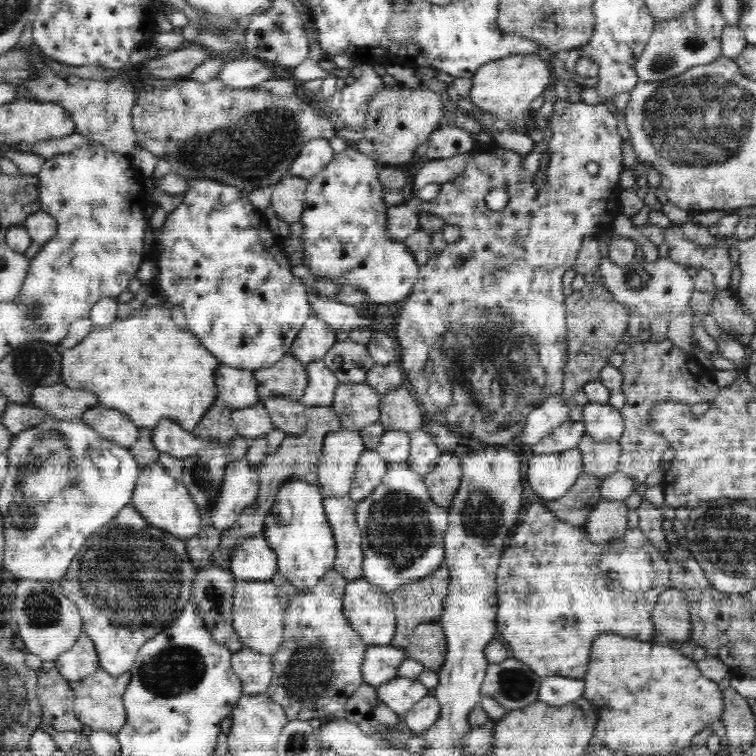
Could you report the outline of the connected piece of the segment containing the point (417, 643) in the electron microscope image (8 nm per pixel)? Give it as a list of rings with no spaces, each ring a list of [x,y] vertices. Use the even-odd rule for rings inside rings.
[[[440,622],[418,624],[406,648],[408,656],[420,661],[426,669],[438,672],[445,662],[446,635]]]

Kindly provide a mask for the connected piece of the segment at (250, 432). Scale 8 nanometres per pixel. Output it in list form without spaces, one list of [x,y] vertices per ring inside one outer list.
[[[262,402],[250,407],[233,409],[231,419],[239,436],[249,440],[260,439],[275,428]]]

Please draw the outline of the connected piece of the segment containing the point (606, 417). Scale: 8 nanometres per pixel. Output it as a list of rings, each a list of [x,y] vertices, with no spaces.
[[[586,403],[581,421],[585,424],[585,434],[598,442],[618,441],[625,429],[621,412],[609,403]]]

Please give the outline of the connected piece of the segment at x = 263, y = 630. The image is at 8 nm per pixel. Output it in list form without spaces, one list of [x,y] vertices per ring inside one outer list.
[[[236,580],[233,608],[233,627],[242,644],[256,652],[273,655],[283,641],[284,605],[278,599],[277,586],[272,581]]]

